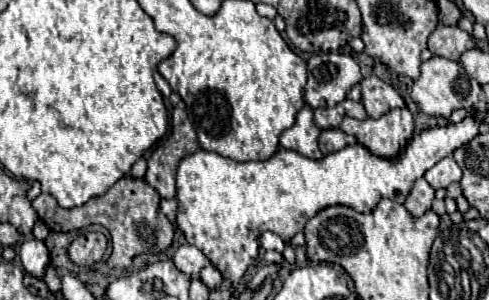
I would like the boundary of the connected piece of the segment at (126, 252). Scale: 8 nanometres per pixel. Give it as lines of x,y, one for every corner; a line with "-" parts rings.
121,178
105,196
93,198
87,204
79,208
65,210
57,204
57,200
51,194
39,194
33,200
33,208
39,214
39,218
49,226
53,232
75,232
89,224
101,224
111,232
113,238
113,252
107,260
109,268
127,268
131,266
133,258
139,254
157,254
171,246
174,238
174,225
167,220
165,214
159,210
161,196
153,186
145,182
145,178

